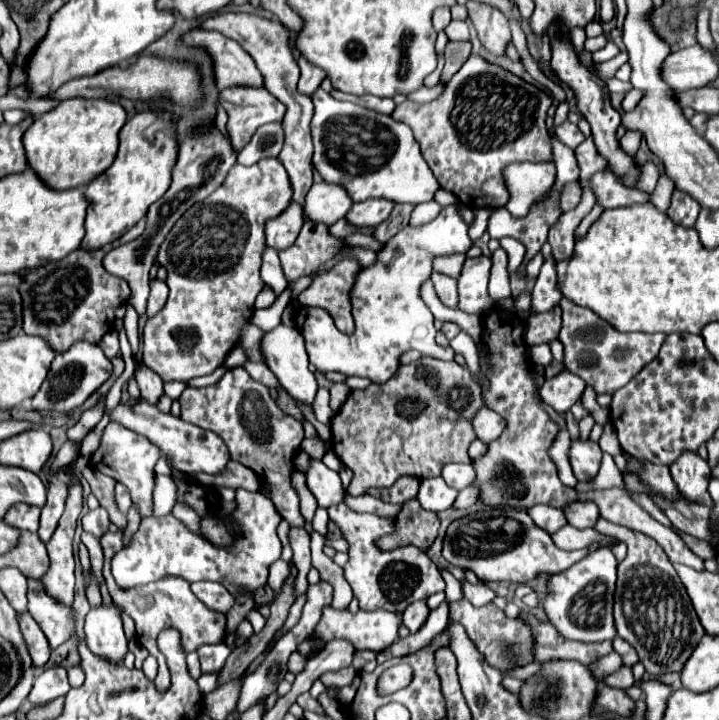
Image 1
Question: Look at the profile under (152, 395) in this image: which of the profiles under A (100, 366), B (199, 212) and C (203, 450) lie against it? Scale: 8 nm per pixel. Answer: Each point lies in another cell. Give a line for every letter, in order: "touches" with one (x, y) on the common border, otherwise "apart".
A: apart
B: touches (153, 371)
C: touches (147, 402)

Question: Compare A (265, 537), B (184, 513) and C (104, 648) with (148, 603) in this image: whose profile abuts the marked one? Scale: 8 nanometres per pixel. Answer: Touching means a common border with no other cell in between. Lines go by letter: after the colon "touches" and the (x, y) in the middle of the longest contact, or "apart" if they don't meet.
A: touches (112, 574)
B: apart
C: touches (117, 607)

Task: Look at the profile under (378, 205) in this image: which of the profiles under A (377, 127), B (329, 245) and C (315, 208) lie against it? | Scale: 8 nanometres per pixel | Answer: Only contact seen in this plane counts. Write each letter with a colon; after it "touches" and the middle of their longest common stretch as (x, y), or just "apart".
A: touches (374, 198)
B: apart
C: touches (348, 210)

